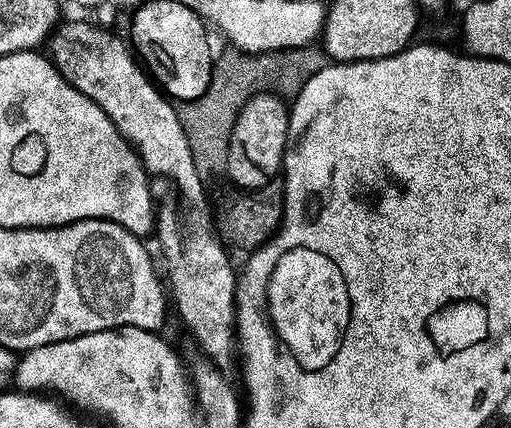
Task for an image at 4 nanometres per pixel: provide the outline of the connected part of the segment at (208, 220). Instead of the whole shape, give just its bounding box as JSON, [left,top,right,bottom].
[46,19,238,374]

